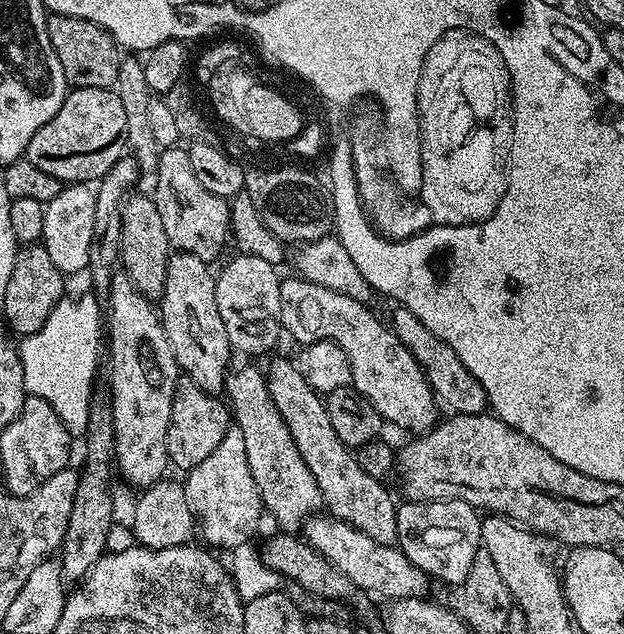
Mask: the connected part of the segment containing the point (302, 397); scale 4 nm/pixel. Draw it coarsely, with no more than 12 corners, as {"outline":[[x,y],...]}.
{"outline":[[287,358],[271,399],[324,508],[396,546],[398,502],[331,427],[326,398]]}

